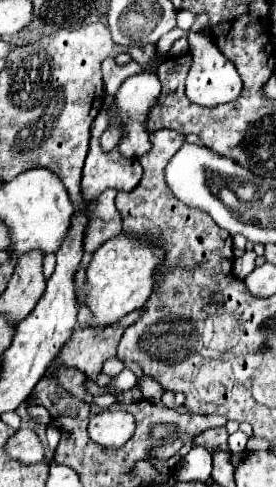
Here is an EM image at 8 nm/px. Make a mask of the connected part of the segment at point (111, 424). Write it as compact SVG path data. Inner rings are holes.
M107 408L91 418L89 436L101 448L121 448L135 432L135 418L121 408Z

